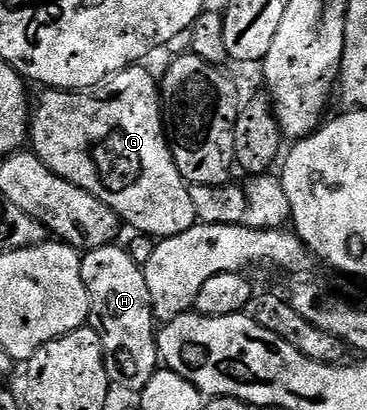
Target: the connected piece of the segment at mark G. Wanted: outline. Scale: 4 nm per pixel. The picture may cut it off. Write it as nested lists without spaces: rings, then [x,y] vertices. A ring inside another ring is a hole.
[[[141,63],[128,65],[88,91],[45,89],[31,109],[31,149],[53,173],[107,203],[133,231],[160,239],[183,235],[183,231],[198,224],[198,219],[193,190],[179,171],[169,144],[158,78],[153,78],[145,67]]]

